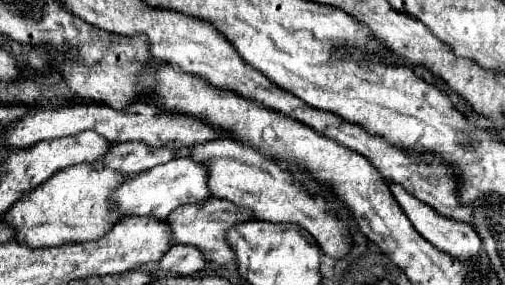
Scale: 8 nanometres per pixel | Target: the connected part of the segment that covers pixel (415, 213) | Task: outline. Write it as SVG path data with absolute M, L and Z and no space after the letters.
M390 184L390 190L392 190L394 198L398 200L398 204L402 206L404 214L408 216L408 220L412 222L412 226L414 226L430 244L434 244L438 250L442 250L442 252L446 252L446 254L450 254L452 258L462 260L462 262L464 262L464 260L470 260L470 258L476 258L476 256L480 254L482 242L480 242L478 234L474 232L474 228L472 228L470 224L458 222L458 220L450 220L450 218L446 218L446 216L434 212L430 206L422 204L420 200L414 200L414 196L410 196L408 192L402 192L402 188L394 188L394 184Z

